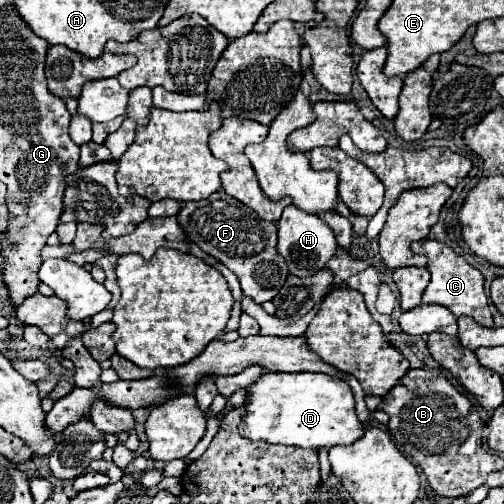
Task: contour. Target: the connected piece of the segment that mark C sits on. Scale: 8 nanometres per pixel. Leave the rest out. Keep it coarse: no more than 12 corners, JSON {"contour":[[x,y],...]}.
{"contour":[[410,245],[428,259],[422,303],[492,327],[482,273],[448,245]]}

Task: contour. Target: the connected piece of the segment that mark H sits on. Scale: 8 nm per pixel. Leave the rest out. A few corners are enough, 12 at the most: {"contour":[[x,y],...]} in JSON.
{"contour":[[288,205],[276,251],[290,275],[314,275],[336,253],[318,215]]}

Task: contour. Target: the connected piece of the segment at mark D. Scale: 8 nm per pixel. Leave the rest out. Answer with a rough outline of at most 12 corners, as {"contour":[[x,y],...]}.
{"contour":[[266,373],[240,435],[330,449],[364,435],[352,389],[326,373]]}

